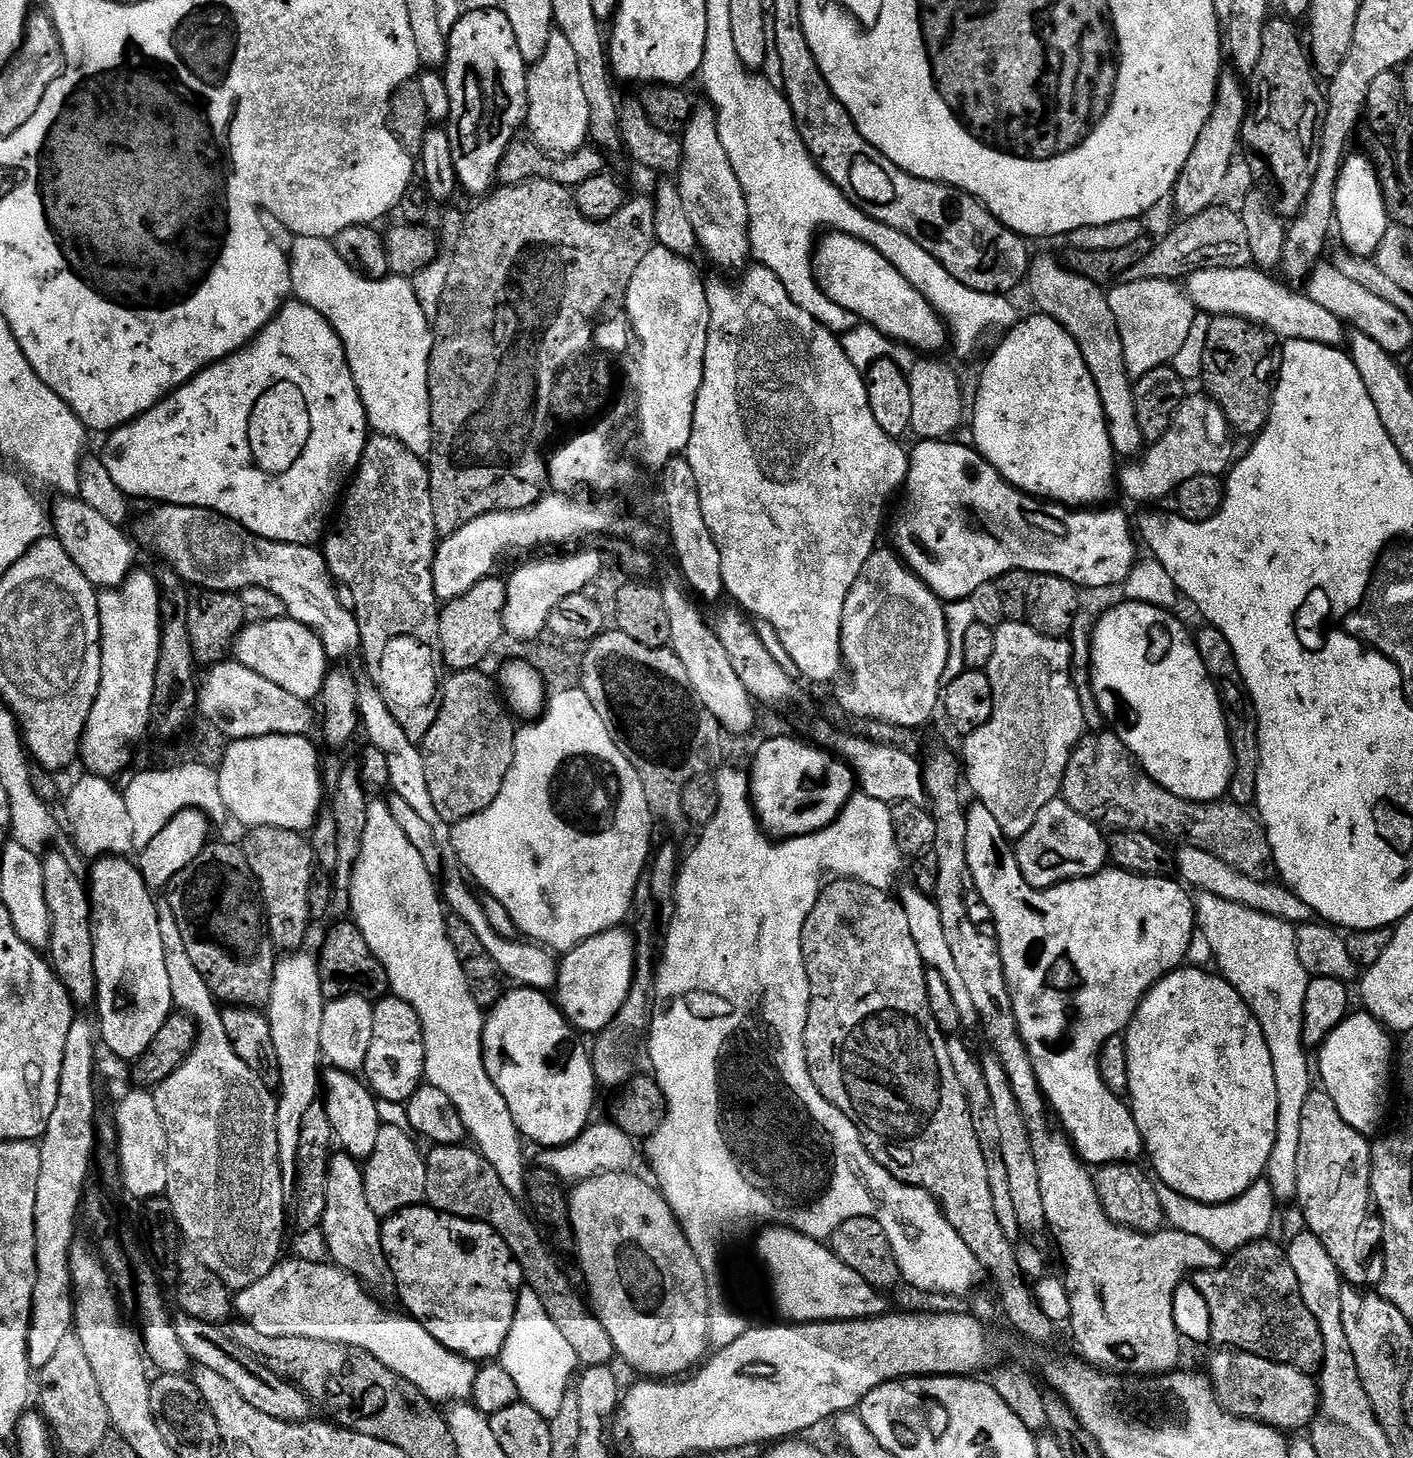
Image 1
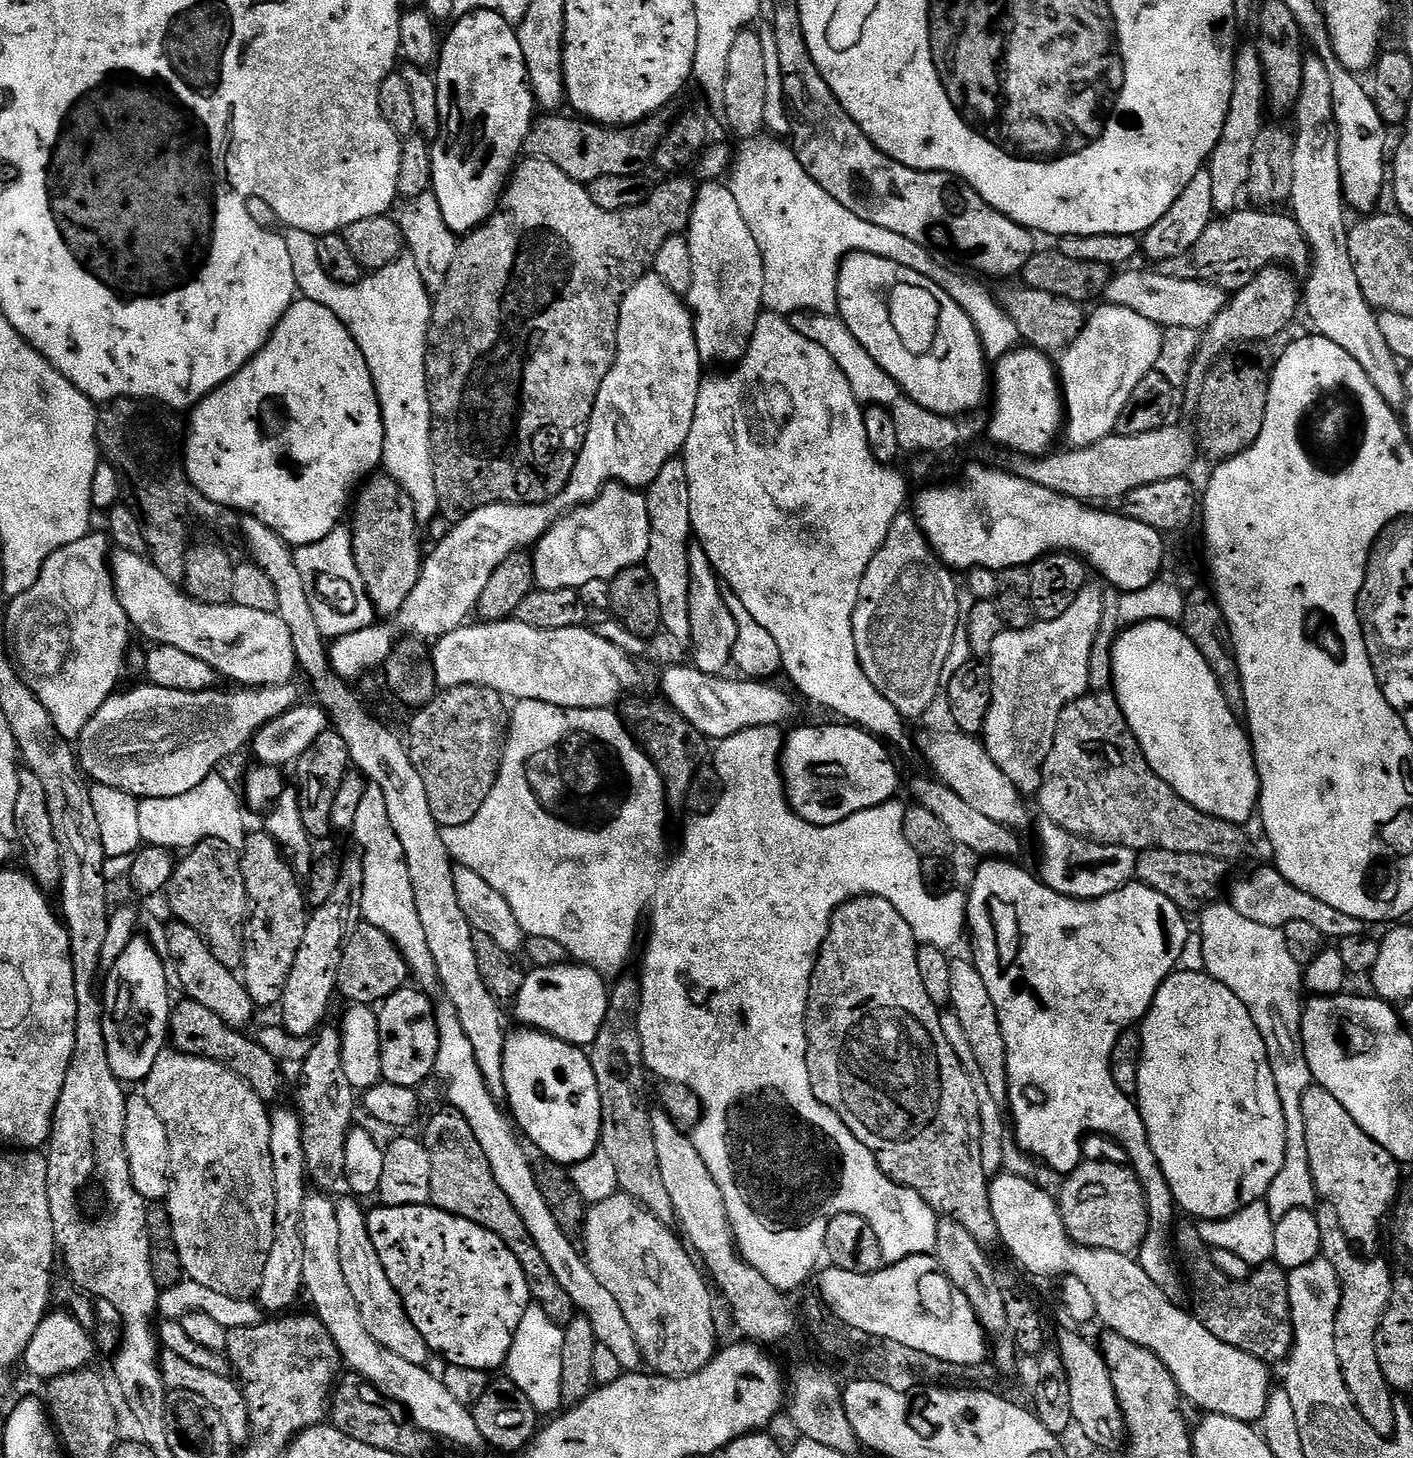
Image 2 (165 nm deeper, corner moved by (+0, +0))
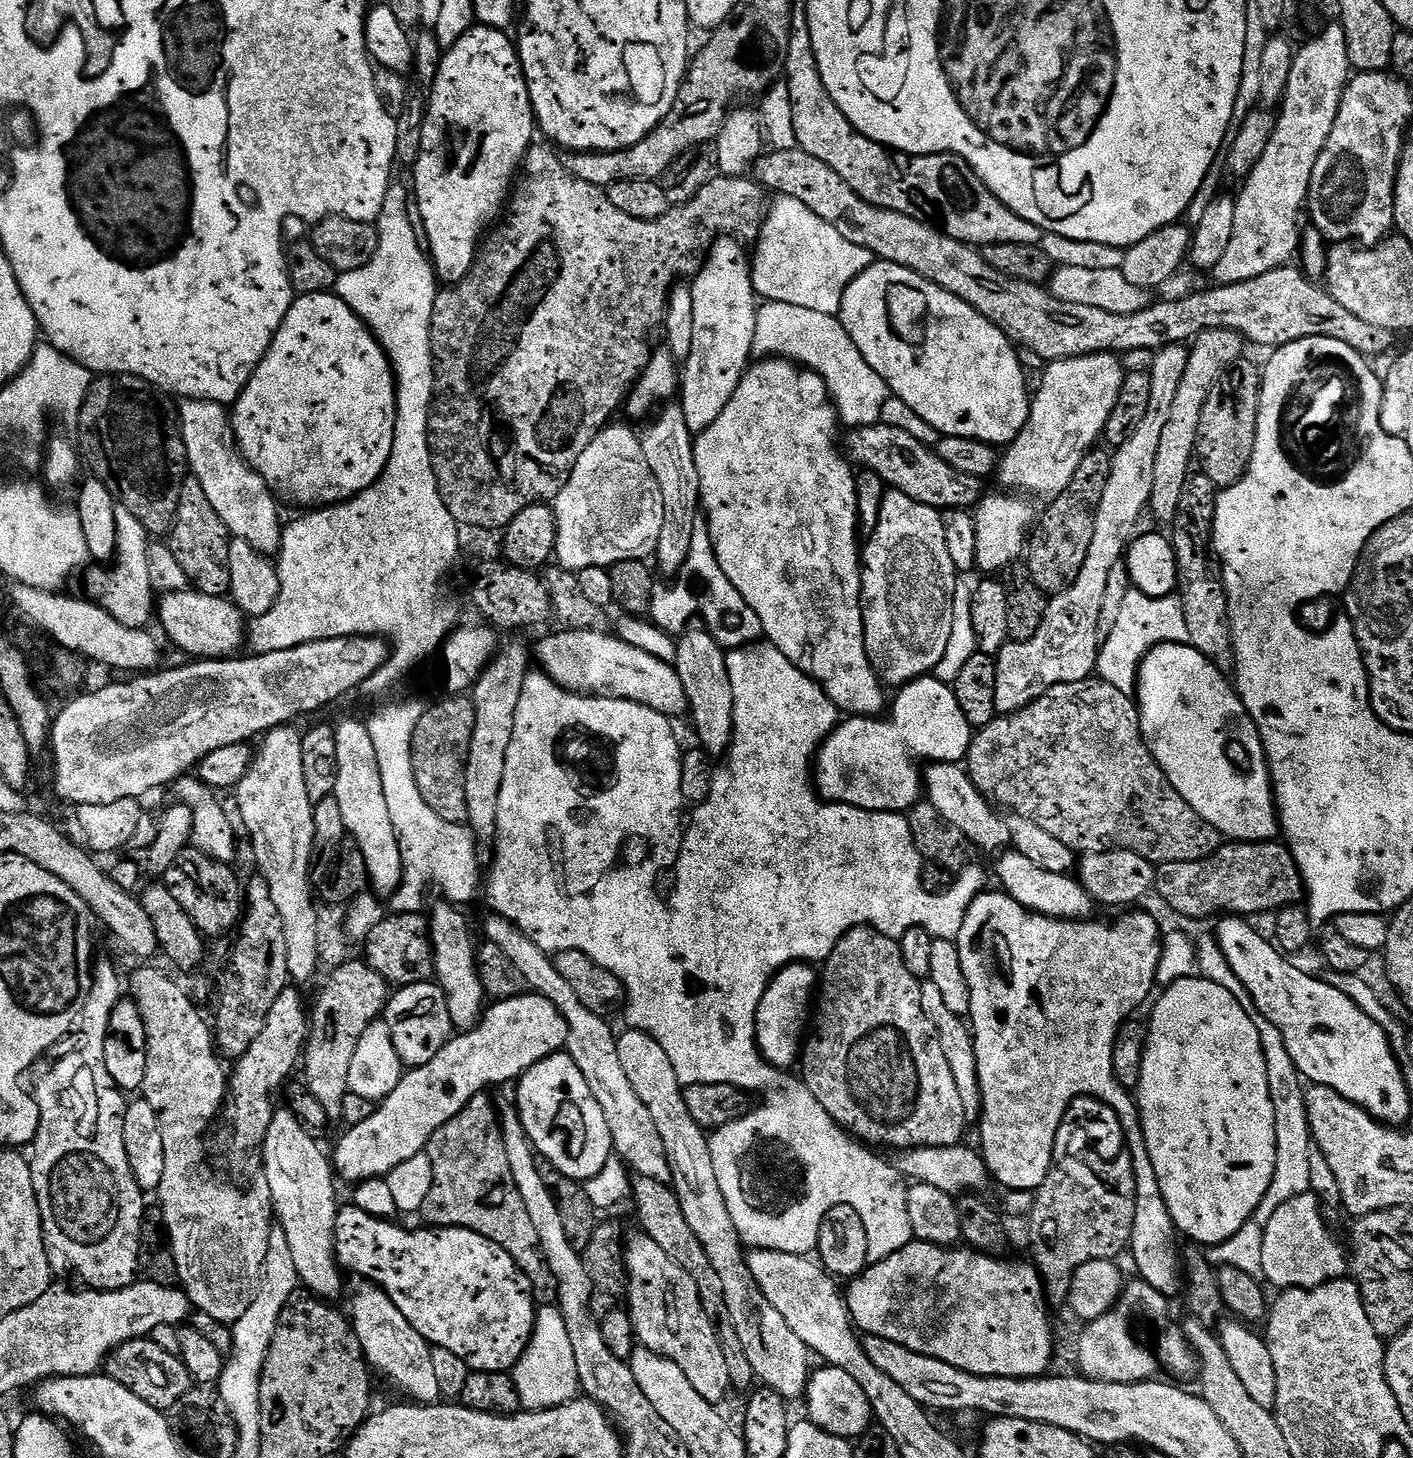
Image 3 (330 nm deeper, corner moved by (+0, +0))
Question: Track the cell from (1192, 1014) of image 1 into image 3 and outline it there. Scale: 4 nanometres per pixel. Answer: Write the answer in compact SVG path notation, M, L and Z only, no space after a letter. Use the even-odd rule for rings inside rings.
M1197 974L1190 978L1182 978L1178 982L1167 985L1160 997L1155 997L1151 1005L1152 1017L1147 1017L1148 1041L1144 1047L1142 1058L1142 1078L1134 1089L1134 1099L1140 1110L1140 1124L1144 1128L1146 1150L1150 1150L1150 1162L1154 1162L1154 1174L1158 1174L1158 1187L1162 1190L1162 1198L1166 1198L1166 1210L1170 1210L1170 1218L1174 1222L1177 1233L1181 1237L1189 1236L1196 1246L1209 1246L1226 1242L1242 1229L1242 1226L1255 1217L1258 1206L1262 1202L1266 1190L1270 1190L1270 1178L1274 1178L1274 1158L1276 1157L1276 1139L1274 1138L1274 1106L1270 1102L1270 1086L1266 1082L1266 1062L1262 1042L1258 1034L1258 1026L1242 1010L1238 998L1226 990L1226 986L1218 986L1218 982L1210 982Z

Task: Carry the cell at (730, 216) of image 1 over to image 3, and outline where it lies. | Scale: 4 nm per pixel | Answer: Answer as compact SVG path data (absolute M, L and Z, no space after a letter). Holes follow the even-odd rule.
M723 235L719 240L714 240L690 284L694 298L694 346L691 347L690 358L682 366L678 406L682 414L686 414L686 426L694 434L705 432L718 419L718 414L726 410L726 402L734 398L734 390L738 390L753 359L758 297L752 285L750 256L749 253L744 253L744 248L745 245L735 236Z

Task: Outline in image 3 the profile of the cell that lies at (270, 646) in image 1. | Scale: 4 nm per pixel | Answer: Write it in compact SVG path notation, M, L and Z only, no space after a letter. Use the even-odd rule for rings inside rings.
M195 590L183 592L165 592L158 600L158 624L164 627L164 632L184 652L189 652L189 657L203 658L206 660L223 660L237 655L246 644L246 617L231 599L225 597L208 597Z

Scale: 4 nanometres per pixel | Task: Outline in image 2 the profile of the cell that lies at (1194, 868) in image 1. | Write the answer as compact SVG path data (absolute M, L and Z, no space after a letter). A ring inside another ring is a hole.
M1275 866L1260 868L1253 876L1238 881L1232 888L1230 903L1234 910L1238 910L1238 914L1242 914L1242 918L1250 918L1250 922L1282 929L1290 922L1307 922L1332 942L1351 936L1363 936L1366 932L1363 920L1350 918L1350 914L1342 914L1342 910L1334 910L1334 906L1326 906L1326 902L1314 898L1314 894L1306 894L1306 890L1298 890L1298 886L1286 882L1284 875Z

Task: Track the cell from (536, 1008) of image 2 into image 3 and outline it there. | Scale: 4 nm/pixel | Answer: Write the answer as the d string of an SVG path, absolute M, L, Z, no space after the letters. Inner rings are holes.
M525 994L509 1000L495 1001L491 1006L485 1007L476 1027L467 1029L463 1034L453 1035L452 1039L446 1042L446 1046L442 1046L442 1050L438 1050L438 1054L434 1054L434 1058L426 1062L426 1066L407 1069L392 1093L375 1105L370 1118L347 1129L348 1133L336 1144L336 1153L333 1151L330 1156L335 1175L341 1181L349 1180L352 1186L356 1186L360 1181L387 1177L388 1173L394 1170L394 1166L402 1166L402 1162L421 1155L435 1132L446 1126L446 1122L450 1122L454 1114L462 1111L470 1098L487 1093L491 1084L511 1085L519 1081L524 1072L530 1070L530 1066L561 1051L567 1042L566 1018L562 1018L554 1002L550 1002L546 997Z

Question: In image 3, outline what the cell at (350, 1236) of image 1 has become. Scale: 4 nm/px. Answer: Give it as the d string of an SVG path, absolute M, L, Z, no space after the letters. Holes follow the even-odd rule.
M360 1282L356 1288L357 1296L352 1300L350 1319L352 1329L358 1334L358 1342L362 1342L362 1350L369 1365L377 1373L380 1372L388 1380L393 1380L407 1399L421 1404L434 1404L441 1399L438 1381L434 1375L434 1358L432 1348L427 1340L402 1318L402 1310L394 1306L394 1302L377 1284Z

